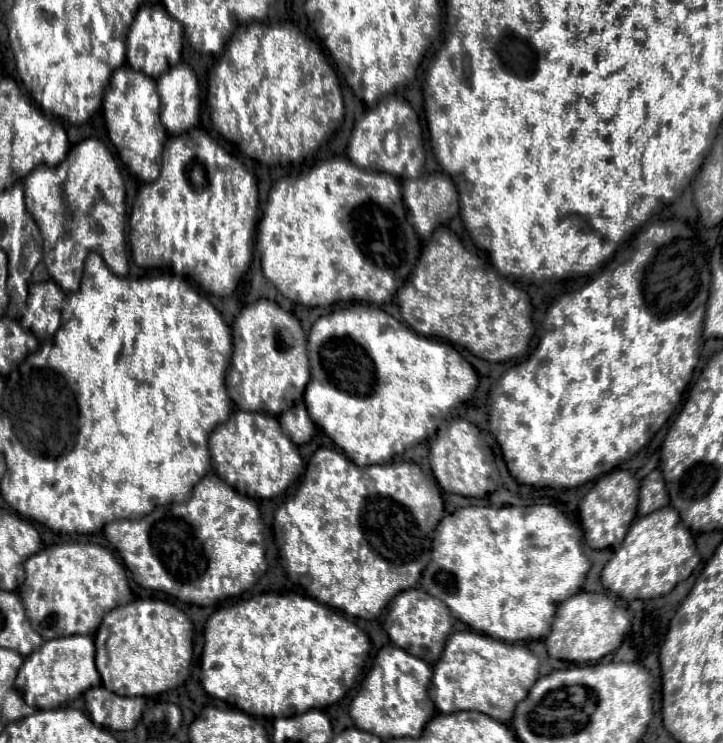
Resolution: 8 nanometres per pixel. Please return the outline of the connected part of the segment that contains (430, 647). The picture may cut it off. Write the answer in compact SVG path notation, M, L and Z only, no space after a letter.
M411 588L395 596L395 602L391 604L387 614L387 624L387 634L395 646L411 652L411 656L417 656L427 664L435 664L435 660L443 652L447 636L451 634L453 616L441 600L435 600L419 588Z

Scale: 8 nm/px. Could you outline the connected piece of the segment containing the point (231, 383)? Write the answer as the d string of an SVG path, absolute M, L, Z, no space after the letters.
M267 298L247 304L233 322L233 356L227 370L227 392L235 406L247 412L279 416L303 398L307 380L307 336L299 320Z

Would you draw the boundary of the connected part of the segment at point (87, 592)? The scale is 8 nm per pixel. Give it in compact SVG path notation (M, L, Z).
M91 542L47 546L25 560L25 574L27 578L19 588L19 596L27 608L31 626L45 640L73 634L93 636L109 610L133 600L125 566L113 556L109 548Z

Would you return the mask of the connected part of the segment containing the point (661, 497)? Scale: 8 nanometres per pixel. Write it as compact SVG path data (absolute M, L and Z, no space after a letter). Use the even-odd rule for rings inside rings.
M653 470L641 482L637 515L647 515L649 512L655 512L655 510L667 506L667 504L669 504L669 496L667 496L665 484L663 484L663 474L659 470Z

